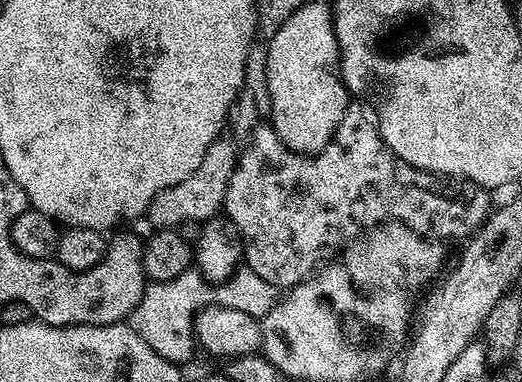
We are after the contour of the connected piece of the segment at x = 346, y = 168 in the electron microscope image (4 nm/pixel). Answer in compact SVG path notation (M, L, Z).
M352 99L342 115L342 123L334 131L330 143L321 153L295 153L278 139L271 124L260 123L247 138L248 146L239 150L236 166L224 196L223 216L230 222L242 242L242 261L258 279L288 291L292 286L307 281L317 272L325 259L331 258L331 249L344 241L360 237L363 226L383 226L384 221L396 222L402 215L402 205L394 189L378 187L378 165L400 165L403 160L386 147L376 123L376 113L366 101Z

